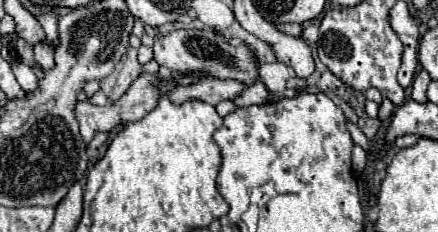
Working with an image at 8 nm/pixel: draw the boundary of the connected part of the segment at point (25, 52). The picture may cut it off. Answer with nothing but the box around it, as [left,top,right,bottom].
[16,39,36,65]

